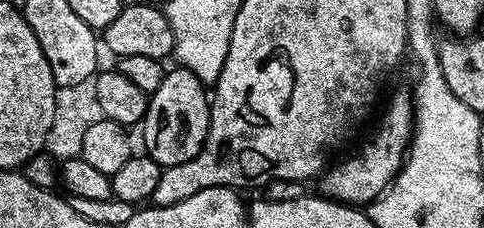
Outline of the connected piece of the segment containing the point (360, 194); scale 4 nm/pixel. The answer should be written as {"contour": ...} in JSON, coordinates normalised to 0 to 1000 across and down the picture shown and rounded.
{"contour":[[[841,408],[812,412],[767,618],[752,627],[750,671],[738,675],[736,689],[713,693],[702,724],[686,719],[665,763],[665,860],[688,882],[707,882],[711,899],[736,908],[756,904],[775,868],[785,864],[824,759],[824,741],[841,684],[841,662],[849,649],[860,561],[862,461],[851,412],[849,425]]]}

